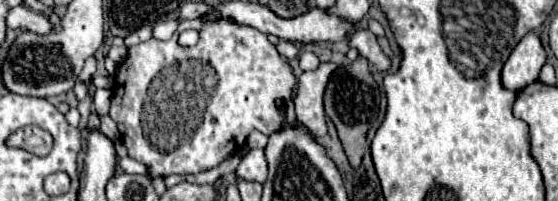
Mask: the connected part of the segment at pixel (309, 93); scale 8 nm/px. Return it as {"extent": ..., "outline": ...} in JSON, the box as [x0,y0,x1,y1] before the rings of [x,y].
{"extent":[295,62,337,138],"outline":[[[327,62],[321,64],[313,72],[303,72],[299,76],[297,92],[295,92],[295,112],[297,112],[297,124],[307,128],[307,132],[313,138],[321,138],[327,134],[327,122],[325,122],[325,110],[323,110],[323,90],[331,76],[331,72],[337,66]]]}

